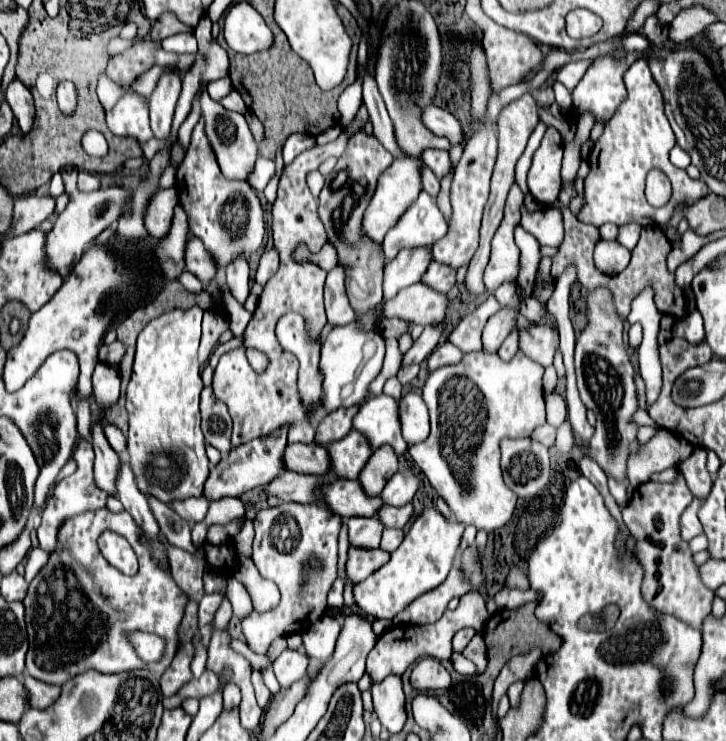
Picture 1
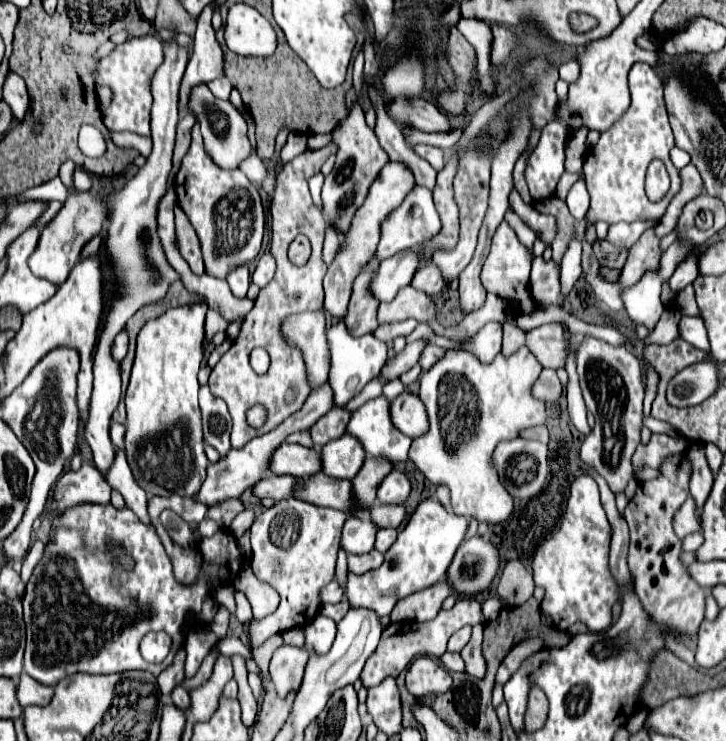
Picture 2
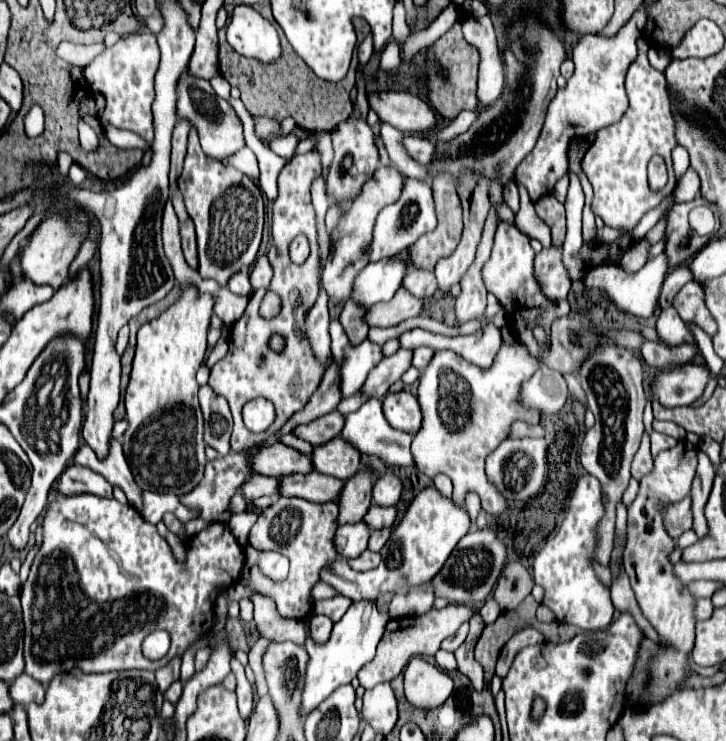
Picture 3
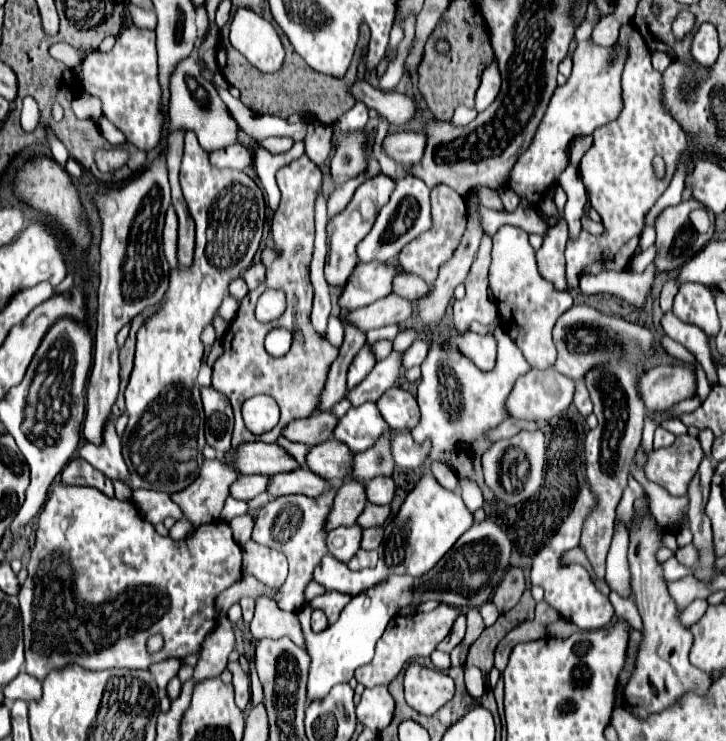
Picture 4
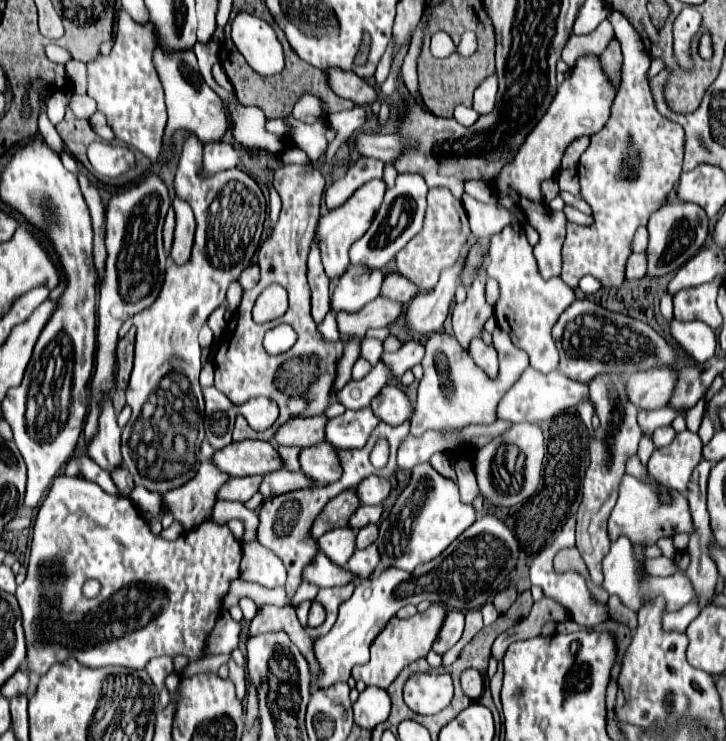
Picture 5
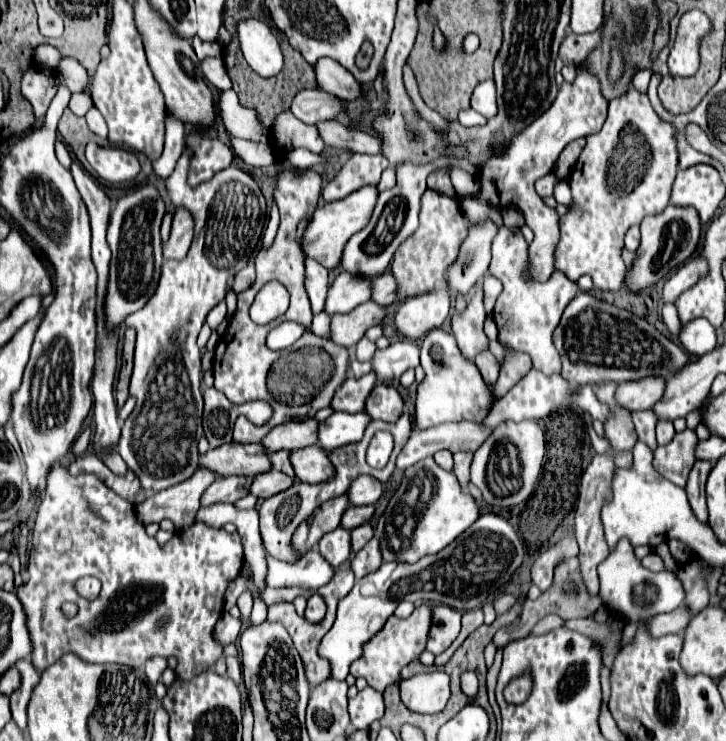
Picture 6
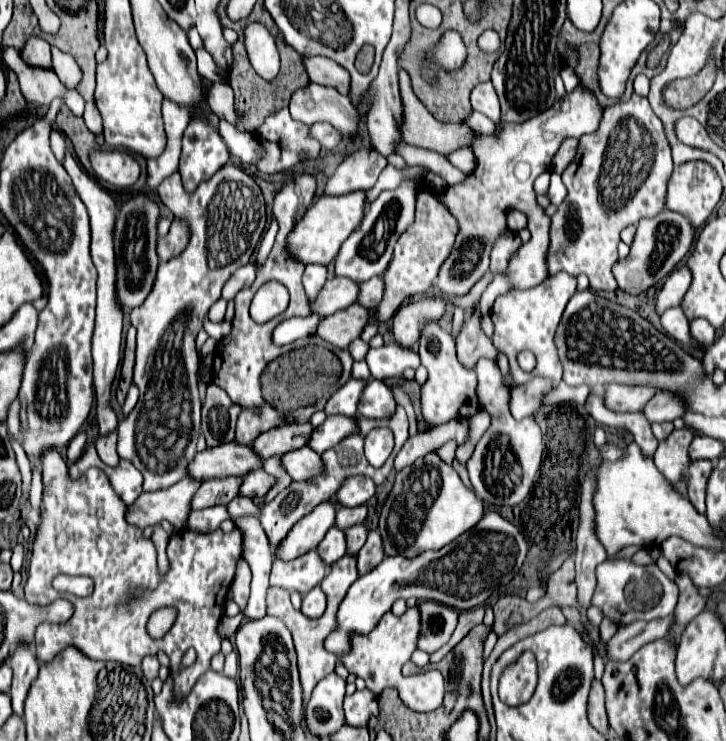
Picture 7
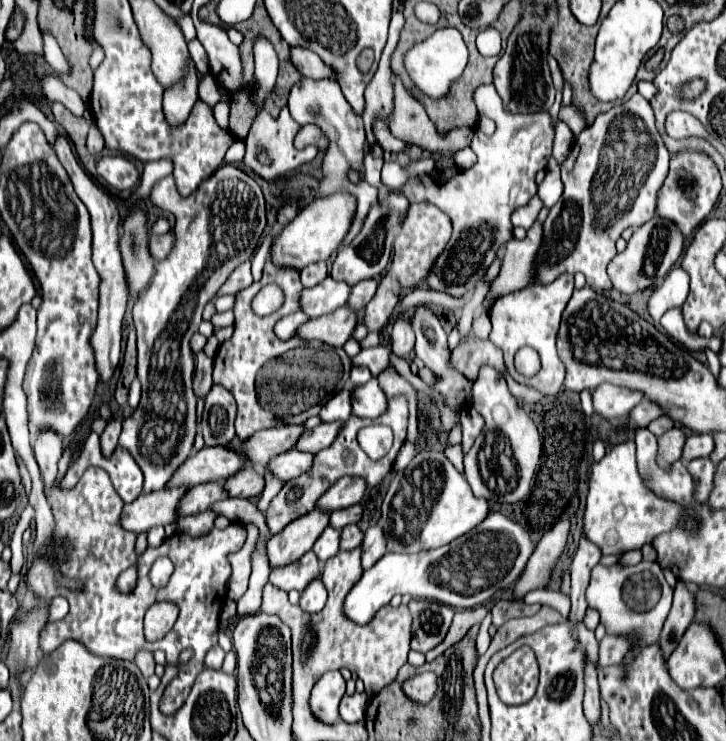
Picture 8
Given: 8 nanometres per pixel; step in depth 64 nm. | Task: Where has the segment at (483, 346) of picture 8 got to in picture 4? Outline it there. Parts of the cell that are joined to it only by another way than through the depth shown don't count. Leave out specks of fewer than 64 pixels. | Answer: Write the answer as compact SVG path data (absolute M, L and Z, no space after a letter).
M486 234L482 238L478 256L464 282L466 296L454 302L454 324L460 334L466 332L470 322L480 322L484 326L496 326L500 322L496 306L488 298L488 266L490 266L492 238Z

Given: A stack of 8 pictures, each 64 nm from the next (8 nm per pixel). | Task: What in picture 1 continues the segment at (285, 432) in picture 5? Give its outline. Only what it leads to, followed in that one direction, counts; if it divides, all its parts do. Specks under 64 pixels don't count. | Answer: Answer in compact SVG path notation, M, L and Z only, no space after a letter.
M358 406L336 410L328 414L316 428L316 442L322 446L330 446L332 442L344 438L352 430L352 418L356 416Z

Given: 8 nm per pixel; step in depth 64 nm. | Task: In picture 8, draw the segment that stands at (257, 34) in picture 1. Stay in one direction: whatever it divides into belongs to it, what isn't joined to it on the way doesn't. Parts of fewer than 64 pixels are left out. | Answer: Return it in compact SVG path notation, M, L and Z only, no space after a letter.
M266 36L254 40L254 64L256 64L256 98L262 100L270 94L278 74L278 56L272 42Z

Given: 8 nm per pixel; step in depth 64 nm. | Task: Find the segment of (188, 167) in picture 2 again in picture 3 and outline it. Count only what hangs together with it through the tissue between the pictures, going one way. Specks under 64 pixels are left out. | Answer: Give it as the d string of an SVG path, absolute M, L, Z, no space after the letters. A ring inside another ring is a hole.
M190 130L188 140L188 154L184 158L184 170L178 178L180 192L184 196L186 210L196 226L198 236L198 260L200 260L200 276L212 278L218 284L226 286L228 278L236 272L248 270L256 260L260 240L262 240L262 224L264 224L264 206L262 206L262 192L254 182L238 172L236 168L224 166L202 152L200 140L196 130ZM240 186L240 198L226 200L228 204L214 204L232 188Z

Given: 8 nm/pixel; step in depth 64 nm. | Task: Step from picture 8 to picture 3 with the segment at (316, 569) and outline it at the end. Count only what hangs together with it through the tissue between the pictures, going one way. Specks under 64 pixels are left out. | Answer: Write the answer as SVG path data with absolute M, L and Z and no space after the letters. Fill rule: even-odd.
M434 486L422 490L408 506L402 522L392 528L392 538L382 548L382 562L378 568L368 572L356 572L348 566L344 558L336 558L334 564L330 564L322 572L322 580L330 586L334 586L340 594L350 598L352 602L360 600L372 600L382 610L388 608L388 602L404 588L428 584L438 572L440 566L450 558L452 550L460 542L462 536L466 536L470 528L470 518L464 508L454 506L450 498L444 498ZM246 546L246 566L252 568L254 564L272 580L285 580L289 572L289 560L279 552L258 552Z

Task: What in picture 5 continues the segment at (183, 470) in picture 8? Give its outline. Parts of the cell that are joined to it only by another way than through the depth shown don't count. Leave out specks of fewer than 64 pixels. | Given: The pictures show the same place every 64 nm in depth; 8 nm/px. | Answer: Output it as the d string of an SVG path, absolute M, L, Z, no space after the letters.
M244 440L232 442L226 448L218 450L212 462L230 476L252 476L268 474L284 468L284 462L278 450L270 442Z

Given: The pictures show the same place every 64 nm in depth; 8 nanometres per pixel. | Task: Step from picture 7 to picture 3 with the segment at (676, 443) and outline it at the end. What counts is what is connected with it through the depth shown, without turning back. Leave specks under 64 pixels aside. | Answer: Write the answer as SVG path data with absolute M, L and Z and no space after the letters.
M680 440L672 450L664 450L654 458L654 472L640 480L640 490L634 502L628 506L628 528L626 528L626 548L624 548L624 566L630 576L632 590L636 594L638 606L654 630L670 640L676 650L666 650L652 662L652 682L648 686L646 704L652 706L662 702L672 694L680 682L686 678L688 662L686 654L694 646L694 628L696 628L696 596L688 594L688 584L684 584L674 574L674 564L670 562L672 550L678 546L676 540L668 534L664 526L664 508L680 502L690 494L690 484L696 474L696 446Z

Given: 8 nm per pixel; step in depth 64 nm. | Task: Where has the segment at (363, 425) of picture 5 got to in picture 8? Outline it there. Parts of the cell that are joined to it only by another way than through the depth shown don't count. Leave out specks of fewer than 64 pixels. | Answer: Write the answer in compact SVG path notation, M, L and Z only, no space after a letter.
M324 422L310 432L306 430L306 434L302 434L302 438L298 440L296 450L318 454L318 450L328 448L336 440L336 434L338 434L340 426L344 426L344 422Z

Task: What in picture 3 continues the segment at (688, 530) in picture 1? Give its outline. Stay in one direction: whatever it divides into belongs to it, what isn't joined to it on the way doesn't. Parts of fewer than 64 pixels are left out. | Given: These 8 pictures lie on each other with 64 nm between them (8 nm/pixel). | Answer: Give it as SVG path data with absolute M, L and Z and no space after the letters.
M690 496L684 498L684 502L672 504L666 508L666 526L668 526L668 534L672 538L680 538L682 532L692 528L692 508L690 508Z

